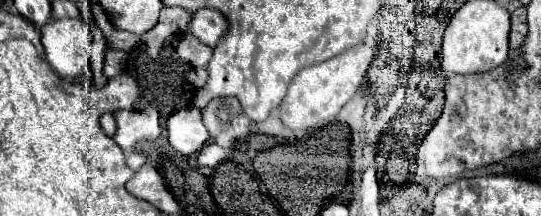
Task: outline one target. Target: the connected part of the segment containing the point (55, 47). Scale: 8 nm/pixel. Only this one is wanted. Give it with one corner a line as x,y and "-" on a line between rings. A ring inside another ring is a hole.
84,18
52,20
42,28
44,56
52,70
68,80
78,78
90,63
92,36

